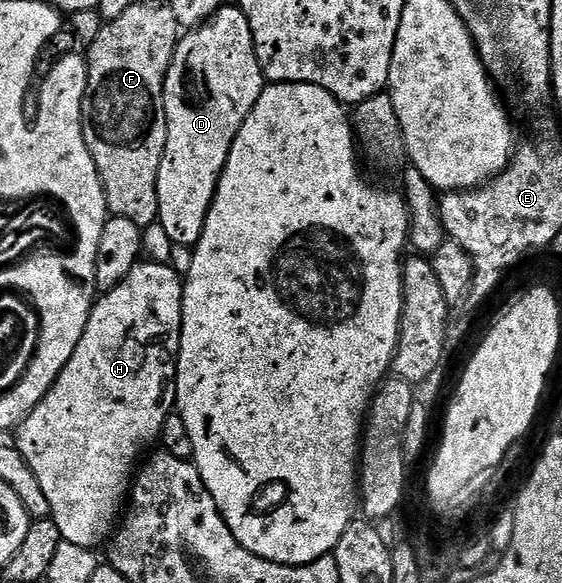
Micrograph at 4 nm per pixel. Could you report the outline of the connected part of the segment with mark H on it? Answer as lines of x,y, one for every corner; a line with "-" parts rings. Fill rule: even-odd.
140,262
125,274
125,278
113,290
102,293
91,308
89,322
85,326
85,334
81,334
81,342
77,342
77,350
73,350
73,358
61,370
61,374
53,382
53,386
37,402
33,411
21,421
17,429
19,441
17,447
30,470
37,476
41,488
45,492
51,507
50,519
54,520
57,530
61,530
64,541
73,546
98,549
108,543
109,537
117,527
117,521
129,500
129,493
133,487
133,477
140,463
139,455
158,441
165,426
166,419
171,416
176,407
175,402
175,363
179,360
179,343
181,342
181,326
183,325
183,286
184,281
174,272
171,264
153,264

